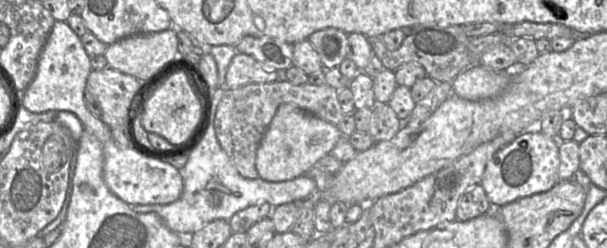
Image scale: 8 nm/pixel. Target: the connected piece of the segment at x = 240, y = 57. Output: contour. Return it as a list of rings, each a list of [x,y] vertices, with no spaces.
[[[238,52],[227,69],[224,88],[236,89],[250,83],[273,82],[278,80],[278,73],[263,66],[252,55]]]

